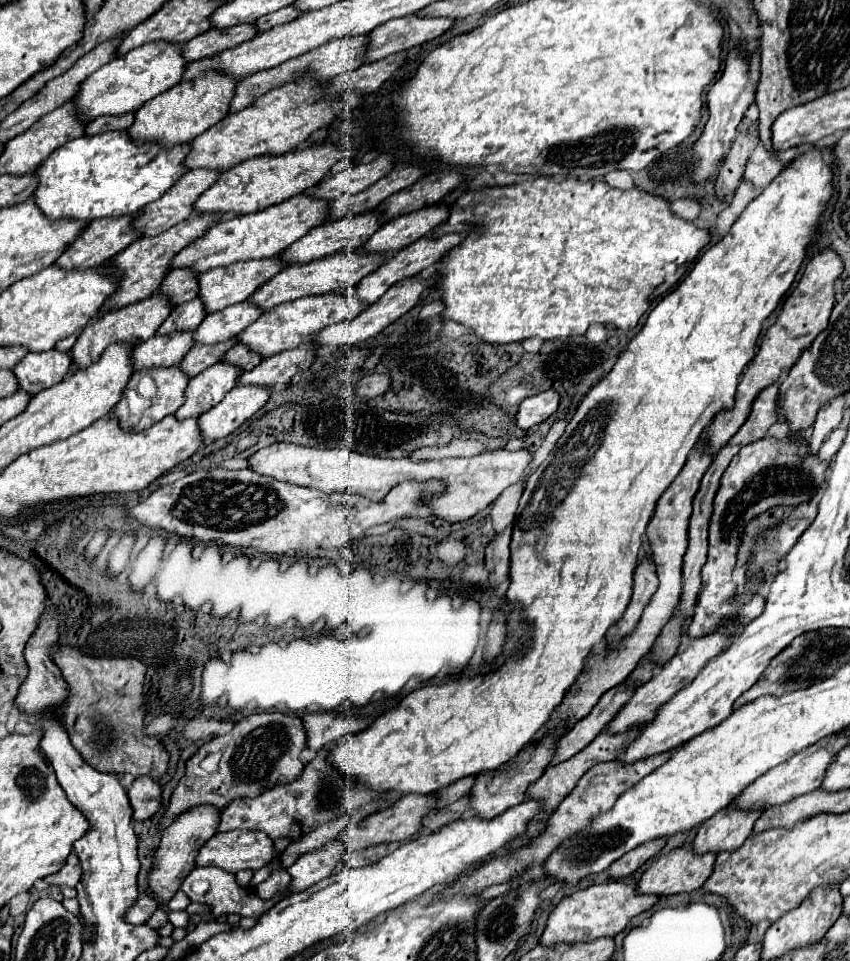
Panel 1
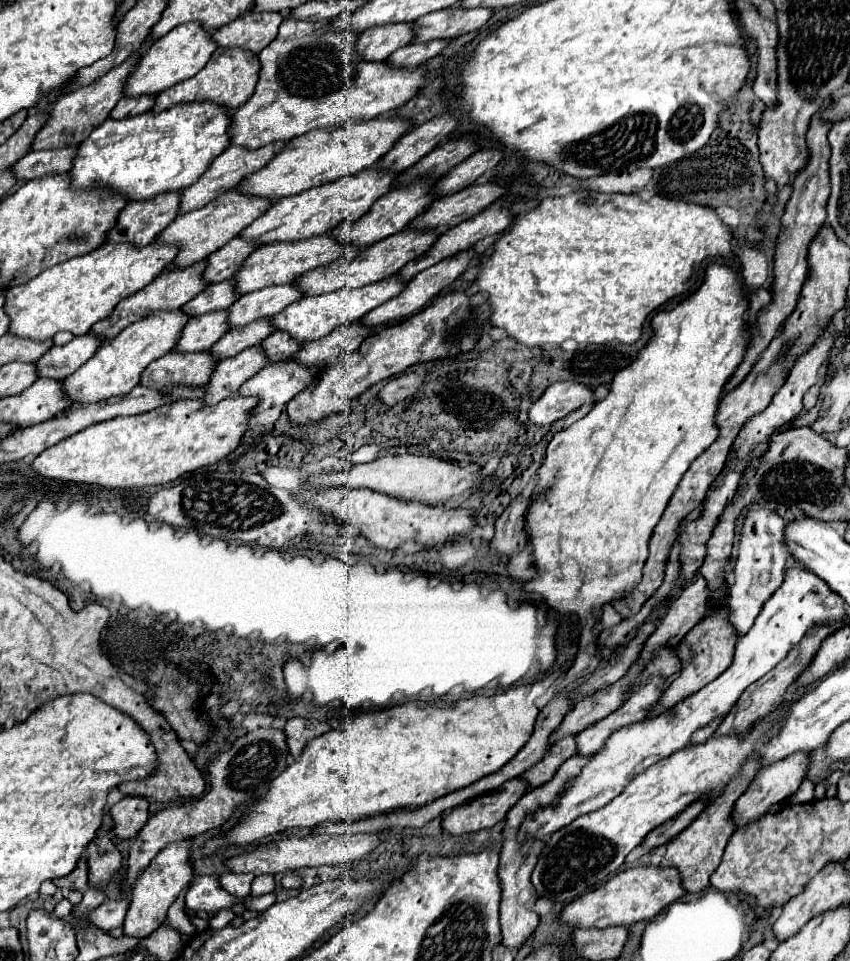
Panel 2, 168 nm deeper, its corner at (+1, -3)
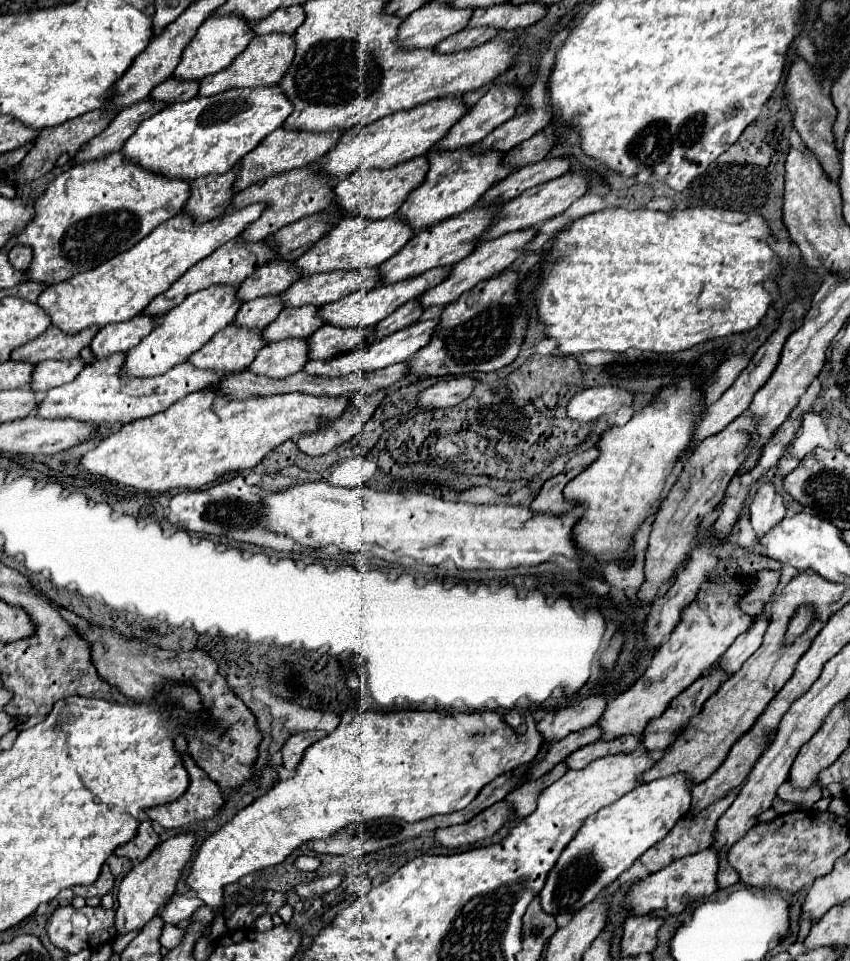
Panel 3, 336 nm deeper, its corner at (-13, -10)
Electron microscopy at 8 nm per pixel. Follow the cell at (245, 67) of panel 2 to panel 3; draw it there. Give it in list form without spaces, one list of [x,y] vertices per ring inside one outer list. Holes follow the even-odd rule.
[[[267,34],[267,36],[255,36],[249,46],[237,56],[237,60],[219,74],[207,76],[201,80],[199,96],[215,96],[219,92],[227,92],[233,88],[263,88],[263,86],[277,86],[283,78],[287,66],[291,64],[295,54],[295,42],[293,36],[287,34]]]

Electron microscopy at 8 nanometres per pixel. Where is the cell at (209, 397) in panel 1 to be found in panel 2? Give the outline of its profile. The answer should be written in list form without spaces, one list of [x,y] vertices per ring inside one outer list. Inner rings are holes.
[[[259,345],[249,347],[231,359],[223,359],[213,371],[205,389],[205,397],[201,401],[205,405],[213,405],[225,397],[237,395],[239,387],[255,373],[259,373],[267,363],[269,359],[265,357],[265,351]]]

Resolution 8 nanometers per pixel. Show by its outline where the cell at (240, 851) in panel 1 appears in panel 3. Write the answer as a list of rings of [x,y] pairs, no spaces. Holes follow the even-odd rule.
[[[297,856],[295,858],[295,862],[293,862],[293,866],[297,868],[297,870],[303,870],[303,872],[313,872],[313,870],[317,870],[319,868],[319,858],[317,856]]]

